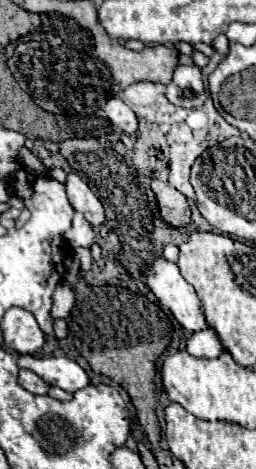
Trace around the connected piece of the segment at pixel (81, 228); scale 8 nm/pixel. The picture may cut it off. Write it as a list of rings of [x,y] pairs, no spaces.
[[[75,213],[73,221],[71,221],[71,227],[63,233],[63,239],[71,247],[87,247],[87,249],[91,249],[91,245],[95,243],[95,233],[93,233],[93,227],[89,225],[89,221],[81,213]]]

